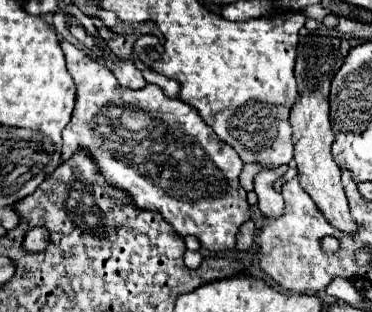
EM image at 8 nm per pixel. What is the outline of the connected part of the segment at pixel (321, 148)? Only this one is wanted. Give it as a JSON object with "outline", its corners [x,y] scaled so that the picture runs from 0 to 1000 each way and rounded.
{"outline":[[[844,115],[839,141],[849,160],[860,154],[876,167],[801,167],[796,179],[796,263],[801,263],[801,314],[780,353],[780,404],[785,404],[785,455],[790,455],[790,513],[801,545],[801,583],[833,622],[855,673],[882,699],[882,712],[919,737],[925,750],[957,750],[957,712],[941,692],[935,641],[925,622],[925,596],[914,583],[914,538],[903,532],[887,468],[898,455],[898,429],[887,410],[887,365],[882,365],[882,288],[903,224],[919,212],[925,186],[914,173],[914,128],[909,122],[860,122]]]}

